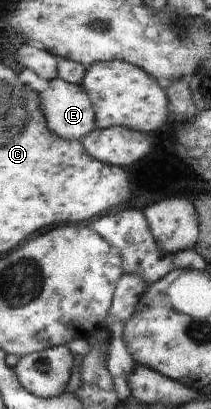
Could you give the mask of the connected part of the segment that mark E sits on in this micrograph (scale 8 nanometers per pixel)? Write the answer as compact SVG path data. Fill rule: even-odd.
M54 79L50 82L48 89L40 93L42 107L48 117L50 129L54 130L60 137L69 140L84 140L97 128L97 113L92 97L83 84L74 85L65 79Z

